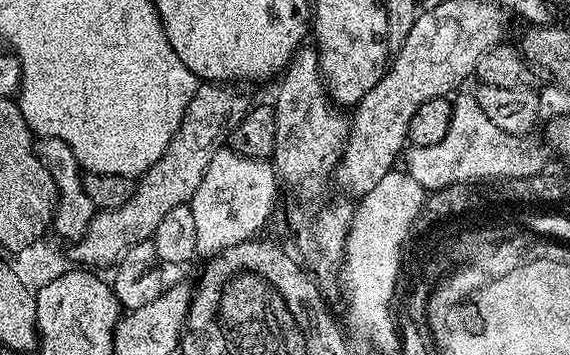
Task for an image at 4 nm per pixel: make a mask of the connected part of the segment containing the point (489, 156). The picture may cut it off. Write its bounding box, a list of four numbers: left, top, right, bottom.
[402,91,550,191]

